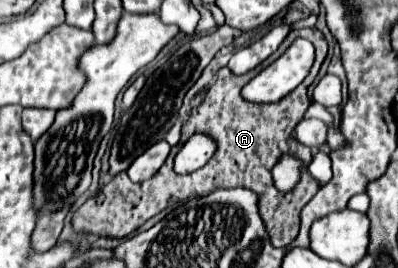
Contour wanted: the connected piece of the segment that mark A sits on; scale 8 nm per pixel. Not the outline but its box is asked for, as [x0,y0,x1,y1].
[72,28,328,246]

